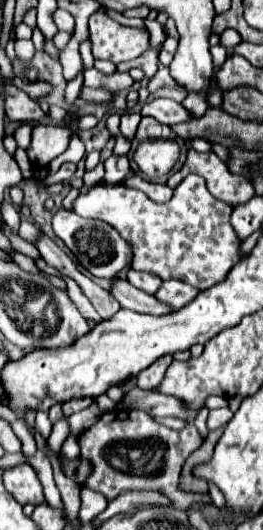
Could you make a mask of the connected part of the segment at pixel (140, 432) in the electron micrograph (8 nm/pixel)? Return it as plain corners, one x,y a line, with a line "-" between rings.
121,409
119,413
105,413
93,427
79,435
81,455
93,463
93,473
85,485
103,493
107,501
113,501
123,491
157,491
183,511
195,503
213,505
209,493
179,491
179,475
183,463
197,447
201,447
201,443
201,435
193,423
181,431
173,431
153,421
143,411

